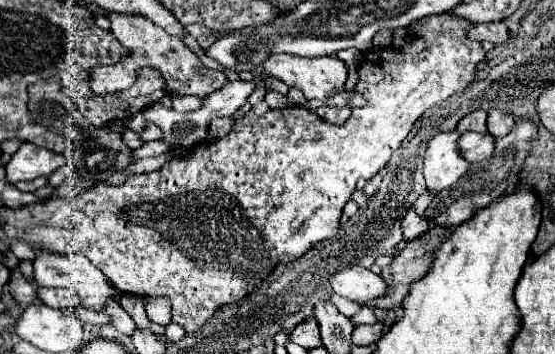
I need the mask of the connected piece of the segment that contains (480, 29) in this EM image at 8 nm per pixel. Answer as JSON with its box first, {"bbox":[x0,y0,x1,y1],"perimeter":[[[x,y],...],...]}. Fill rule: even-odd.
{"bbox":[468,21,508,45],"perimeter":[[[504,21],[498,23],[478,23],[468,31],[468,37],[474,41],[490,41],[494,45],[500,45],[508,39],[508,27]]]}

